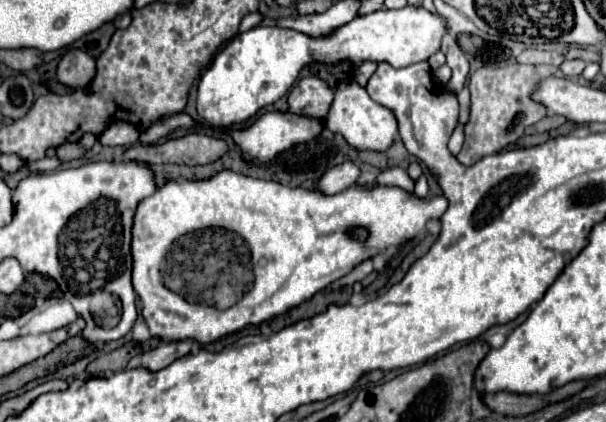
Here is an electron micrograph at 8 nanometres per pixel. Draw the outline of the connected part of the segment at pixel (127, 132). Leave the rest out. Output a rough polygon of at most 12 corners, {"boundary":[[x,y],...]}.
{"boundary":[[126,122],[110,124],[100,142],[104,146],[132,146],[138,130]]}

